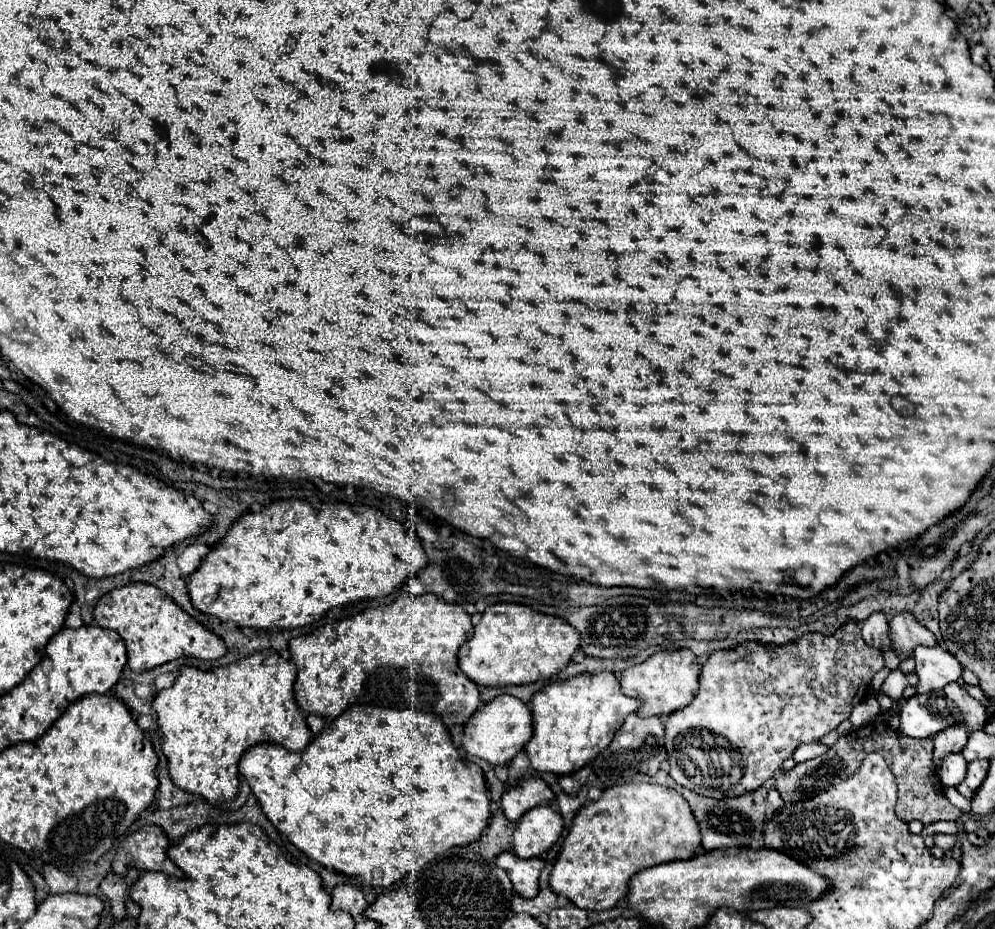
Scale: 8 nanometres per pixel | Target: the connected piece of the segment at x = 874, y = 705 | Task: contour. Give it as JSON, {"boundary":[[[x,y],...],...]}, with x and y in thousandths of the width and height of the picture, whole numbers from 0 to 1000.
{"boundary":[[[873,748],[867,757],[863,757],[863,759],[857,763],[853,776],[855,776],[859,783],[865,783],[865,780],[871,780],[873,776],[877,776],[883,767],[885,767],[885,761],[883,761],[881,752],[879,752],[877,748]]]}

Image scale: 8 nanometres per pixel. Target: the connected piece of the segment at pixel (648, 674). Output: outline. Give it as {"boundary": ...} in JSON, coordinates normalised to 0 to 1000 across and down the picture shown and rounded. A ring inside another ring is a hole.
{"boundary":[[[678,699],[678,701],[662,701],[648,709],[642,716],[630,718],[624,724],[624,744],[628,748],[638,748],[644,755],[640,770],[656,772],[656,770],[672,770],[690,757],[696,755],[703,742],[703,714],[694,699]]]}

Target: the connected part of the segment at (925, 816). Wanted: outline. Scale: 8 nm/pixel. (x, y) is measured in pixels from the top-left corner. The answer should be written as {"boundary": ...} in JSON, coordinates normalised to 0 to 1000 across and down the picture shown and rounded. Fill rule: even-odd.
{"boundary":[[[881,778],[877,787],[861,787],[841,795],[841,800],[827,813],[801,821],[795,830],[787,830],[781,834],[781,851],[789,864],[805,862],[815,858],[817,854],[827,851],[831,845],[839,845],[843,839],[851,839],[863,826],[871,811],[885,811],[893,819],[895,832],[902,836],[903,860],[899,876],[908,884],[926,884],[926,886],[940,886],[940,884],[960,884],[966,873],[954,864],[950,854],[942,849],[942,839],[938,832],[938,800],[936,795],[916,795],[904,787],[895,787],[889,778]],[[908,859],[908,861],[904,861]]]}

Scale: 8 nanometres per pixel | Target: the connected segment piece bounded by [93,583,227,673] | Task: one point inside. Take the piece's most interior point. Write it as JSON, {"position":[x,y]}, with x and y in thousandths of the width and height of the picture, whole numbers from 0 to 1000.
{"position":[156,677]}

